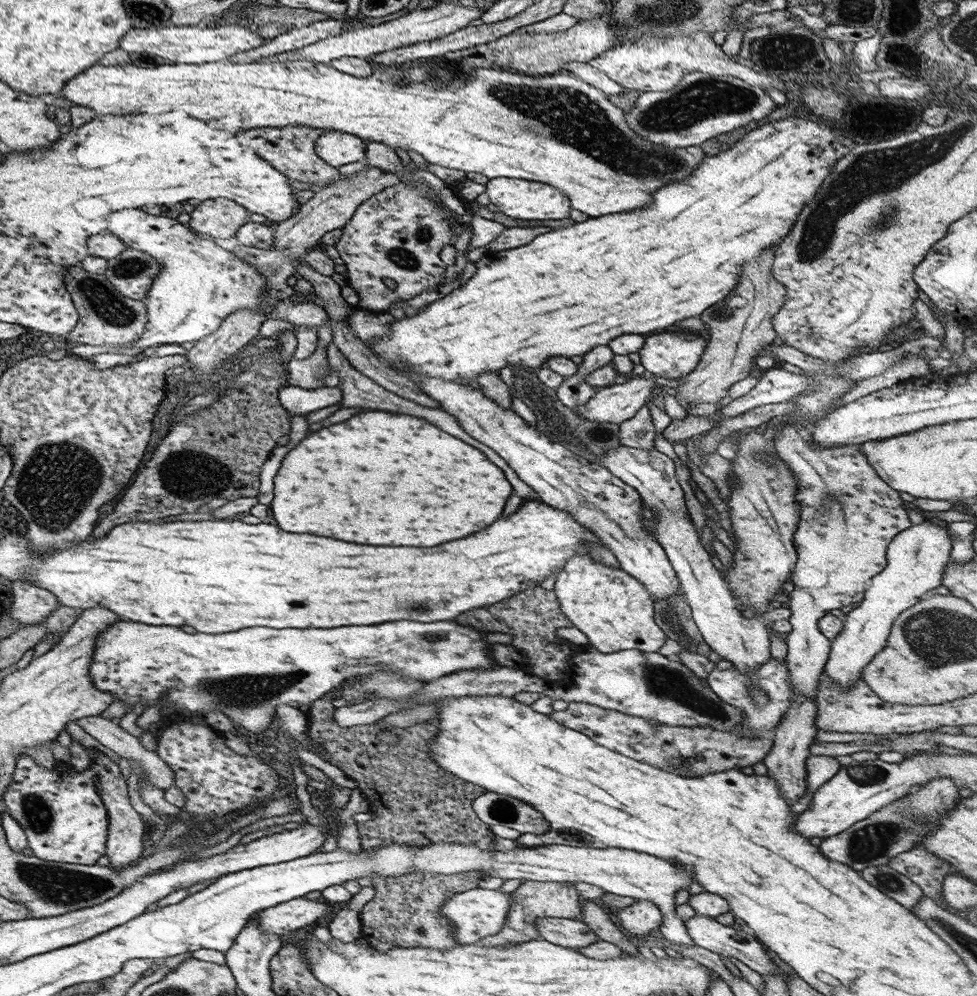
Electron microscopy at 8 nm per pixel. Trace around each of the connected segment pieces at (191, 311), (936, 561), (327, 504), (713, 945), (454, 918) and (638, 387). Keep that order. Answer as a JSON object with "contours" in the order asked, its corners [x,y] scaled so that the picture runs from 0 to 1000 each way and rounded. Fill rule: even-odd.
{"contours":[[[[128,209],[114,213],[113,217],[110,217],[110,231],[118,238],[122,238],[122,242],[126,242],[128,248],[148,252],[165,266],[161,277],[153,285],[148,299],[144,301],[150,316],[147,331],[140,338],[140,342],[134,342],[132,349],[149,350],[165,347],[165,345],[184,346],[186,343],[200,343],[220,333],[226,322],[243,310],[261,310],[263,313],[271,304],[271,292],[273,292],[271,279],[263,275],[259,267],[243,259],[238,253],[221,246],[218,239],[185,227],[173,216],[159,217],[142,209]]],[[[941,521],[940,525],[933,525],[931,530],[916,538],[908,547],[904,572],[892,579],[879,607],[865,616],[863,631],[850,644],[842,677],[861,690],[873,688],[882,671],[906,650],[906,642],[918,617],[943,602],[947,594],[963,586],[971,554],[973,543],[969,534],[950,521]]],[[[374,414],[329,430],[296,452],[279,480],[277,518],[292,534],[316,534],[378,548],[447,548],[496,532],[513,518],[523,488],[490,452],[421,418]]],[[[718,919],[702,924],[701,933],[713,951],[752,962],[778,979],[795,978],[795,969],[787,963],[782,950],[765,936],[751,934]]],[[[488,891],[462,900],[459,904],[455,904],[454,909],[448,913],[448,916],[451,921],[460,926],[466,947],[485,949],[492,942],[516,935],[522,904],[523,900],[521,898],[514,898],[509,894],[494,894],[494,892]]],[[[660,373],[638,386],[621,387],[606,396],[598,406],[585,413],[602,424],[637,426],[647,420],[665,400],[670,385]]]]}

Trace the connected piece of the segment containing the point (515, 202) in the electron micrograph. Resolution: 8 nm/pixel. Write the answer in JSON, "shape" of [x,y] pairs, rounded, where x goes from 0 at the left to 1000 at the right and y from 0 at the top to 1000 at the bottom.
{"shape":[[[504,179],[495,185],[501,203],[508,207],[509,213],[525,221],[572,221],[576,223],[584,210],[583,202],[576,195],[554,183],[529,179]]]}

